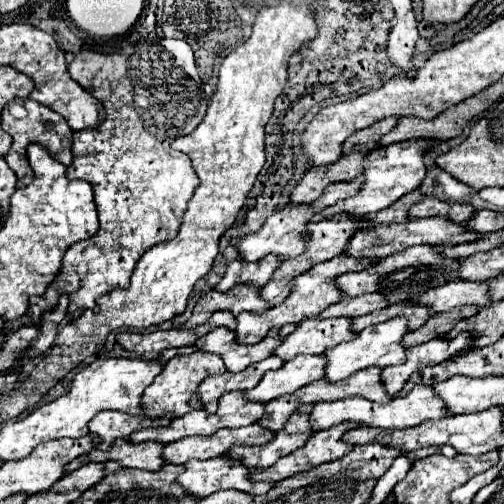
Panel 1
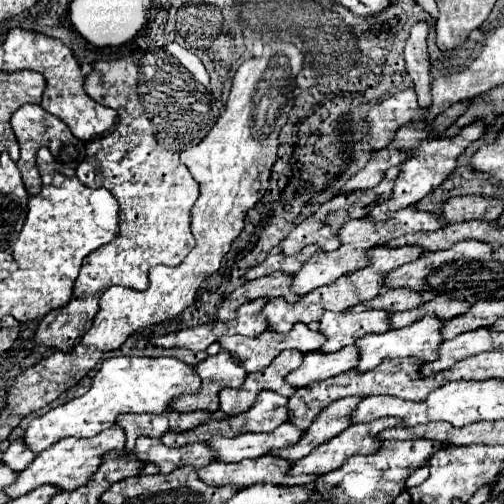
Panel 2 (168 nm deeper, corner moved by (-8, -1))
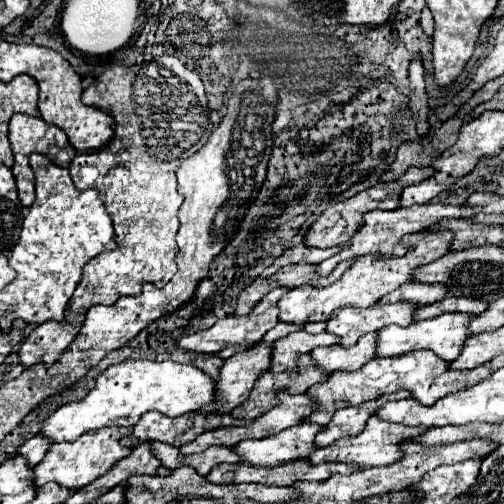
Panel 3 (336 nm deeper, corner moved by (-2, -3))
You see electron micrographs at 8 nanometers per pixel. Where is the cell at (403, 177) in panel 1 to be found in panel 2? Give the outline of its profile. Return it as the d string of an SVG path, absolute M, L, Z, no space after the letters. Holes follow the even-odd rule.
M478 121L474 125L464 127L456 137L450 137L450 139L424 139L424 141L420 141L420 145L416 149L412 149L410 157L404 163L400 163L400 175L394 181L392 195L388 199L384 199L382 203L376 203L376 207L372 207L372 211L370 211L370 217L376 217L380 221L380 219L386 217L388 211L398 211L398 209L410 207L416 201L420 201L422 197L426 197L432 189L436 189L452 173L452 169L456 167L456 157L474 139L478 139L482 133L484 133L484 123Z

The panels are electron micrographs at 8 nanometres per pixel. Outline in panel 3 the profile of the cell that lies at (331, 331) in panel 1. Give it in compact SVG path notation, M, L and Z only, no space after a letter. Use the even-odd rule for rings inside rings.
M390 303L390 305L374 305L368 309L356 307L342 307L332 313L328 319L328 331L342 337L344 347L358 343L358 339L370 331L380 331L392 323L396 325L410 325L414 319L414 311L418 309L416 303Z

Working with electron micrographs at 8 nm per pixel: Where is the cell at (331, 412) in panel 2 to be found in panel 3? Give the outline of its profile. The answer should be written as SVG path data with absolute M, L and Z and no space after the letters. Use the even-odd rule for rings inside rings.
M398 391L398 393L390 393L390 395L382 395L378 399L372 399L372 401L366 401L358 407L346 407L346 409L336 411L332 421L328 423L328 427L316 435L316 445L326 447L326 445L332 445L334 441L338 441L342 437L362 433L366 427L366 421L374 415L374 411L382 403L398 401L398 399L406 399L406 397L410 397L408 391Z

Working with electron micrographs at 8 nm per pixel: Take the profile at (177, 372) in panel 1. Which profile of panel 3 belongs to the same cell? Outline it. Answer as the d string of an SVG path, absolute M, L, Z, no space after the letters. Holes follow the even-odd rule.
M258 343L254 349L240 351L224 361L216 385L218 413L230 413L248 399L254 381L270 369L270 347L274 343Z

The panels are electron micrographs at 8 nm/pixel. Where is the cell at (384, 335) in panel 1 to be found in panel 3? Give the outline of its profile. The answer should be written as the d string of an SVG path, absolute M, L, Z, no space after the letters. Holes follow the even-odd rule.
M444 313L444 315L428 319L428 321L416 321L408 327L390 325L390 327L378 331L376 353L378 353L378 357L394 357L394 355L404 355L404 353L418 351L418 349L430 349L440 359L454 361L462 351L462 343L466 343L466 339L472 335L470 331L466 331L466 323L470 323L470 319L472 319L470 315L462 315L462 313Z

